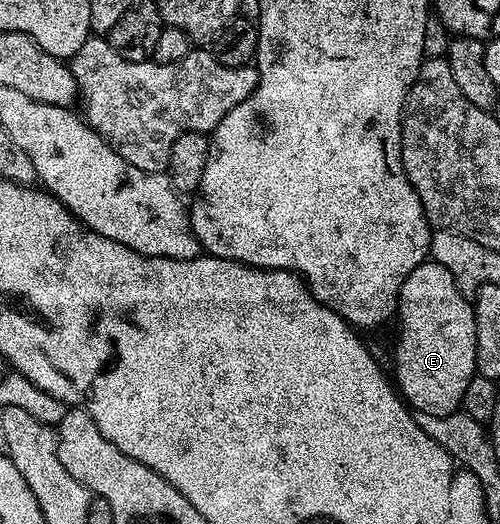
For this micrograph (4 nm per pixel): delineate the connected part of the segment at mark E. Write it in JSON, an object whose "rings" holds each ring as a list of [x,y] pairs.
{"rings":[[[434,262],[417,265],[398,290],[399,341],[395,344],[393,380],[399,395],[416,413],[447,416],[451,412],[460,411],[465,386],[469,386],[469,382],[477,374],[475,370],[477,326],[472,301],[459,289],[453,274],[449,274],[445,266]]]}

